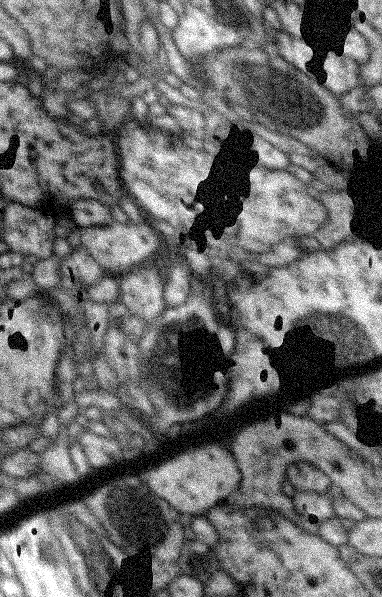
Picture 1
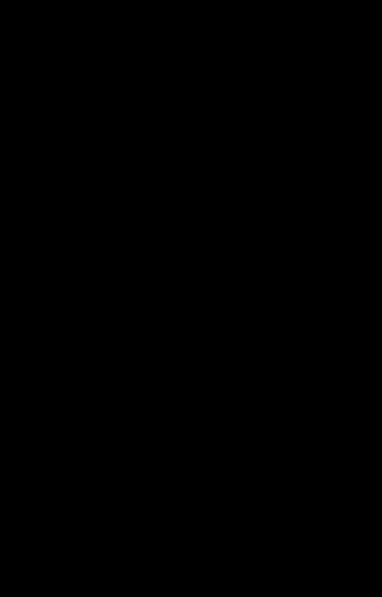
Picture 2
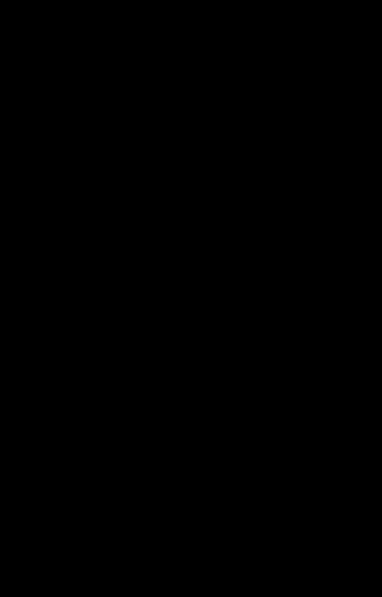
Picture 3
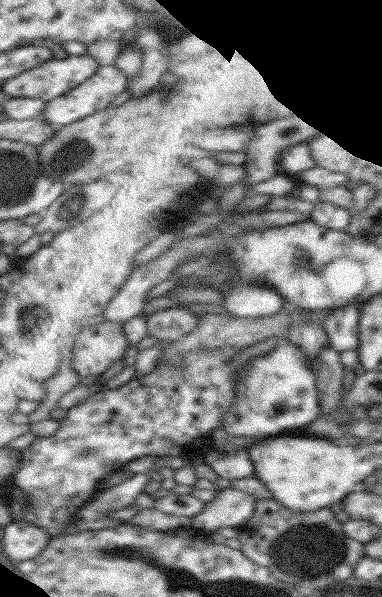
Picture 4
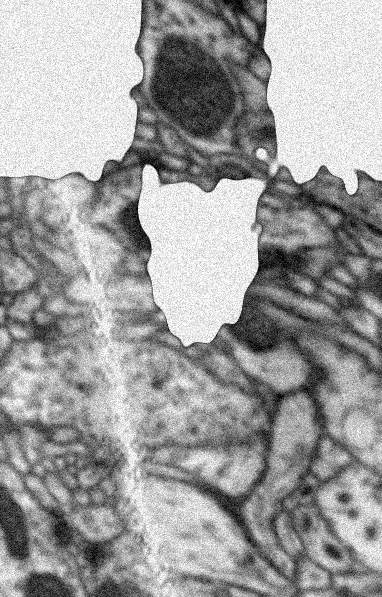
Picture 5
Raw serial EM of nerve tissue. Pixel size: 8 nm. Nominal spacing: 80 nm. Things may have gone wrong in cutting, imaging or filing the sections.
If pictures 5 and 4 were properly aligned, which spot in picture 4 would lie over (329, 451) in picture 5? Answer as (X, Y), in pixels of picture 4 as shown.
(338, 322)

